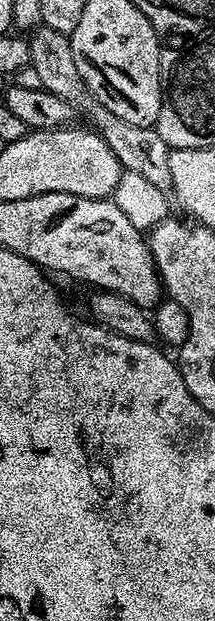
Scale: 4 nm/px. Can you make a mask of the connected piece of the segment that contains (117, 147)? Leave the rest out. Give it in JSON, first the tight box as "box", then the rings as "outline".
{"box":[29,24,172,192],"outline":[[[39,24],[37,28],[29,34],[30,42],[29,55],[30,65],[39,76],[43,89],[50,94],[64,99],[81,116],[85,115],[85,121],[95,132],[99,133],[108,147],[116,155],[116,159],[121,163],[124,171],[134,171],[136,175],[143,175],[148,183],[155,184],[160,190],[169,192],[171,190],[172,175],[169,170],[168,159],[170,158],[170,148],[160,138],[157,128],[150,126],[140,127],[138,124],[127,123],[108,111],[106,107],[90,91],[87,84],[80,79],[80,73],[76,68],[76,63],[72,57],[72,49],[69,36],[60,31],[52,31],[52,27]]]}

